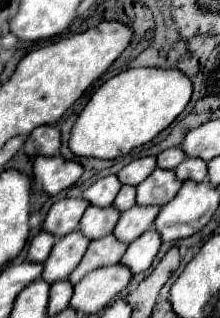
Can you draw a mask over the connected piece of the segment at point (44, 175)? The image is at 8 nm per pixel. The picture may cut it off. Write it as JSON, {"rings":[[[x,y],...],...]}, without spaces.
{"rings":[[[36,157],[34,159],[34,179],[42,185],[42,191],[48,195],[56,195],[62,189],[72,187],[80,175],[82,165],[76,161],[64,161],[62,157]]]}

